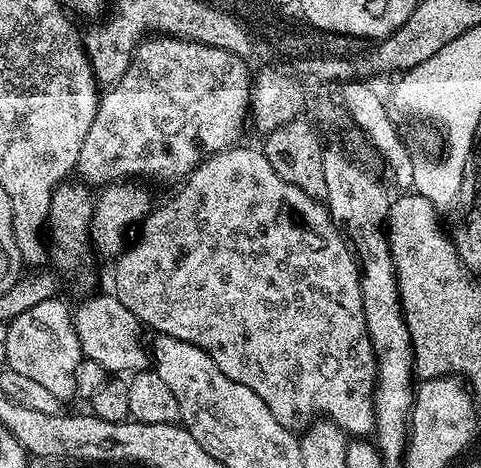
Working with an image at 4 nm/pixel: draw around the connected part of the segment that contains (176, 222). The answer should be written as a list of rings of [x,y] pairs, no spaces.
[[[245,144],[220,150],[204,158],[178,186],[181,187],[174,198],[167,199],[158,210],[156,207],[145,217],[139,227],[141,235],[137,239],[134,237],[131,244],[121,251],[120,258],[116,259],[112,289],[123,308],[135,315],[142,327],[149,329],[150,326],[157,334],[175,336],[175,340],[190,342],[206,350],[211,360],[215,360],[219,372],[251,388],[251,392],[255,392],[255,396],[259,396],[259,400],[271,408],[271,416],[275,416],[283,428],[301,432],[320,416],[334,422],[346,435],[372,435],[375,424],[373,393],[377,387],[377,357],[367,332],[367,320],[363,316],[363,292],[359,292],[357,265],[337,226],[329,219],[328,209],[320,201],[307,196],[307,192],[299,192],[295,184],[287,184],[287,180],[283,180],[283,176],[279,176],[275,168],[267,164],[264,152],[260,149],[248,150]]]

